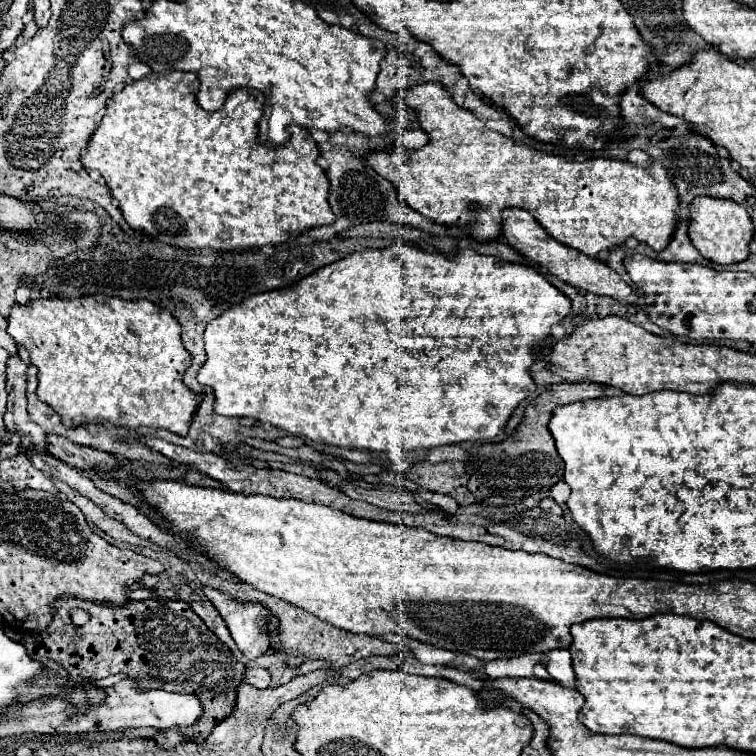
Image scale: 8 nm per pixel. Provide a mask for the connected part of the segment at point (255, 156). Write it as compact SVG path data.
M165 72L165 74L147 74L141 80L129 82L121 92L111 96L111 102L105 108L105 116L101 118L101 124L93 132L89 146L85 154L81 156L81 162L85 168L97 170L105 184L111 190L111 196L119 202L119 208L123 212L123 218L127 224L135 230L141 230L153 238L157 238L163 244L179 246L179 248L215 248L215 250L247 250L247 248L259 248L267 244L283 244L287 238L297 236L307 232L309 228L315 226L325 226L335 220L335 214L329 208L327 194L329 194L329 180L325 176L325 170L317 164L319 158L319 148L317 142L311 138L311 134L301 128L301 126L289 126L289 144L277 146L277 148L267 148L265 144L259 142L259 120L261 120L261 92L251 88L251 98L247 102L229 98L229 102L217 110L217 112L207 112L201 110L201 106L195 102L195 86L199 86L199 80L191 72Z

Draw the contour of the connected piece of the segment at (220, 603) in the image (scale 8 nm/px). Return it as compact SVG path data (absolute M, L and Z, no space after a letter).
M203 586L203 592L225 620L241 654L253 660L271 648L267 626L271 610L267 606L257 602L239 602L237 598L209 586Z

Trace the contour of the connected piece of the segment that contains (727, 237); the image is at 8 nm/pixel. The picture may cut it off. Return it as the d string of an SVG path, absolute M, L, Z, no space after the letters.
M697 196L689 204L689 232L687 234L703 258L715 264L727 266L727 264L743 262L749 256L749 242L753 240L753 222L747 210L733 200Z

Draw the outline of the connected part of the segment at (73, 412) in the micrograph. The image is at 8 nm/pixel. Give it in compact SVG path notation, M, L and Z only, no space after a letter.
M97 294L97 296L85 296L85 298L35 298L29 300L27 304L15 304L11 308L11 314L7 318L9 326L7 332L9 336L25 346L29 350L29 358L31 364L37 366L39 370L39 386L37 386L37 396L41 402L49 404L59 416L61 422L65 426L83 426L89 422L95 424L113 424L113 426L125 426L125 428L139 428L139 426L153 426L153 428L169 428L173 434L185 436L189 430L189 422L193 418L193 412L197 408L197 404L201 402L199 394L193 394L185 384L183 384L183 374L185 370L191 366L191 354L185 350L183 342L181 342L181 326L179 322L173 318L173 314L165 308L155 306L149 300L121 300L121 298L113 298L113 296L105 296L105 294Z

